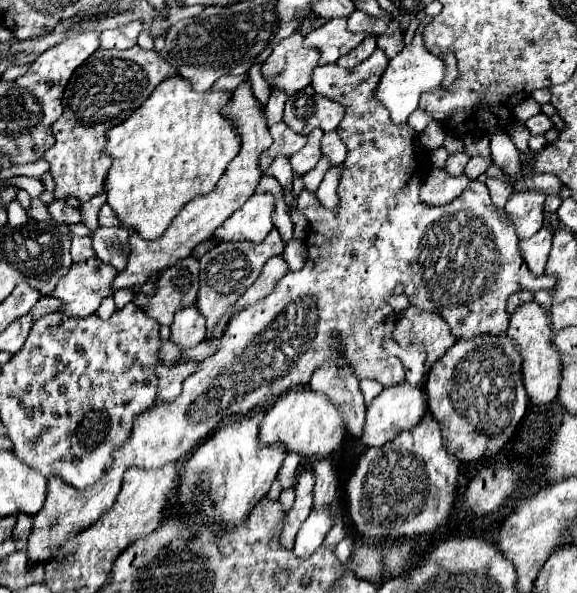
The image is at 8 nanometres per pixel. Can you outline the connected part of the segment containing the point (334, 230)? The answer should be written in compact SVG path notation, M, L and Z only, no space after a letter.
M376 48L372 56L356 68L348 70L328 64L318 66L312 72L310 86L318 94L346 108L346 116L338 128L338 136L348 148L348 156L344 160L344 170L338 184L340 206L336 210L328 210L316 202L314 192L304 190L298 196L298 210L310 222L310 232L306 238L308 260L304 268L300 272L288 272L276 284L274 292L268 298L238 312L230 320L220 340L218 352L200 362L200 368L186 378L182 394L172 404L160 404L136 416L132 424L132 436L124 442L124 446L116 448L108 472L104 472L104 476L92 488L76 490L56 476L48 480L48 500L44 500L44 508L34 516L34 528L28 538L26 552L28 556L32 556L32 560L40 560L40 564L54 560L60 546L68 542L68 538L82 532L82 528L92 526L100 514L112 508L120 492L122 476L130 466L142 470L156 470L164 464L178 462L216 430L216 426L224 420L224 414L246 416L258 408L268 408L276 402L276 398L288 392L288 388L300 388L308 384L314 368L322 366L324 362L336 360L330 352L330 340L336 336L342 338L342 356L350 360L358 378L374 378L386 388L400 384L402 364L398 358L386 354L382 348L384 338L390 338L396 326L394 310L386 302L392 296L392 288L396 284L404 286L404 294L410 298L410 304L424 312L440 314L448 322L454 338L506 334L506 302L514 292L552 292L552 288L556 286L556 276L534 276L532 272L528 272L528 266L518 252L518 238L514 226L504 210L496 210L492 206L486 184L472 180L462 198L456 198L452 204L446 206L426 206L420 202L420 176L424 176L426 172L422 168L428 168L424 146L420 144L418 134L408 124L392 124L388 110L382 104L376 106L376 100L372 98L372 92L380 82L386 64L388 58L380 48Z

